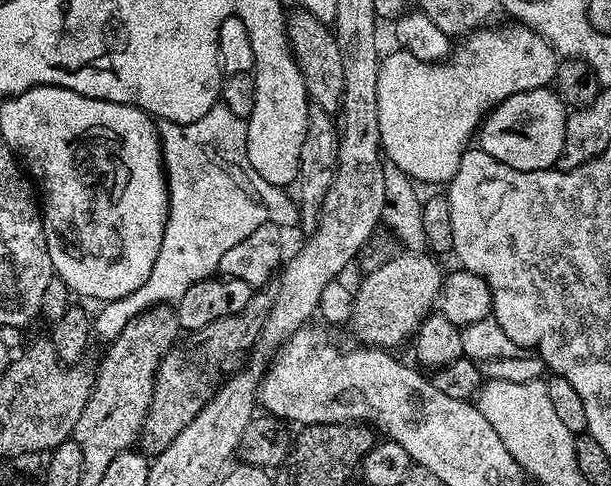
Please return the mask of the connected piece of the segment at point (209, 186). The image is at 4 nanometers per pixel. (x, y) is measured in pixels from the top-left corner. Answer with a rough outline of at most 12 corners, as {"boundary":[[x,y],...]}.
{"boundary":[[223,105],[159,124],[168,216],[150,277],[94,315],[111,341],[298,203]]}

